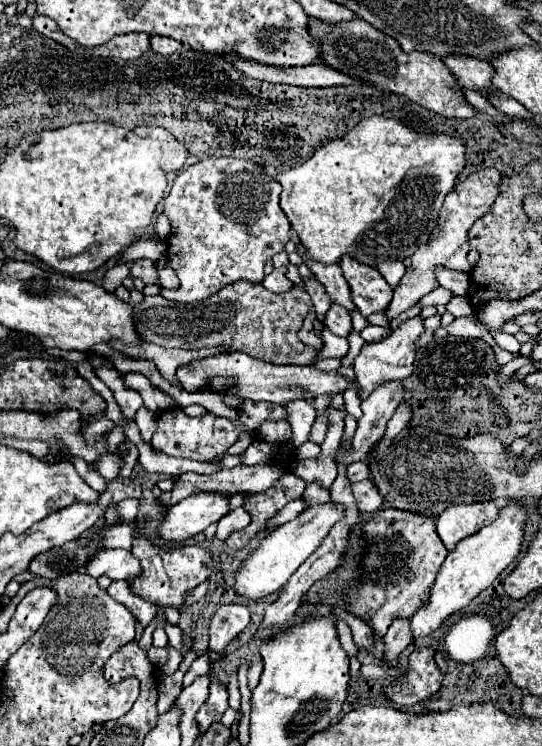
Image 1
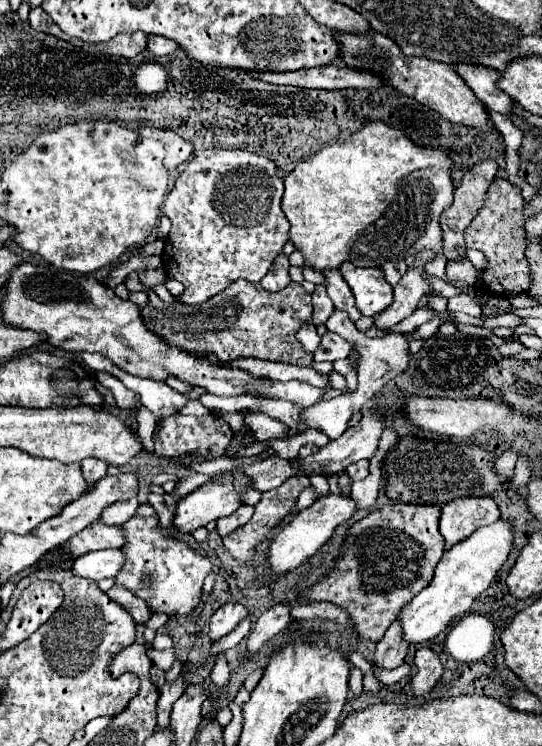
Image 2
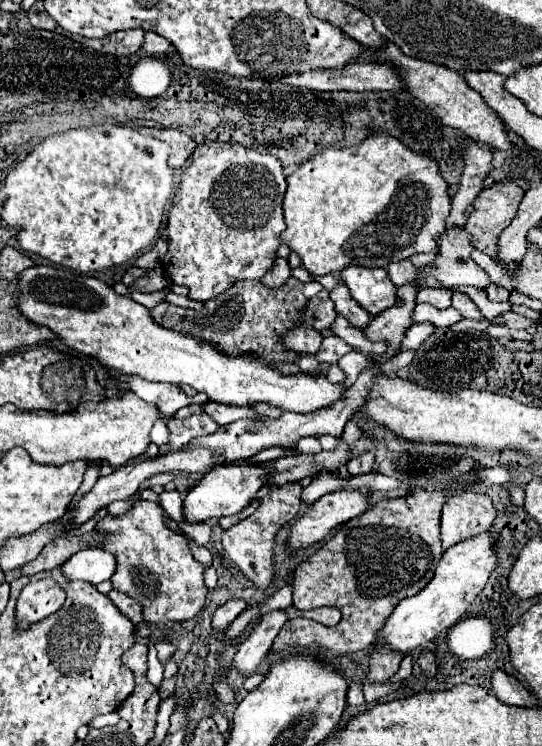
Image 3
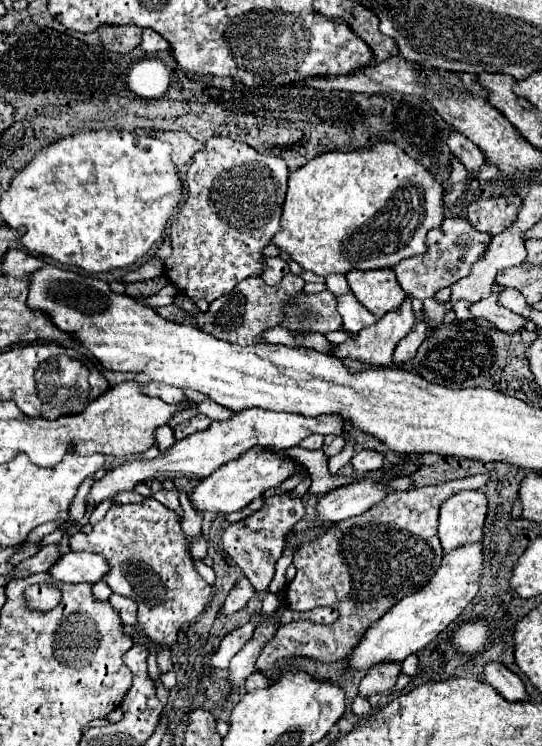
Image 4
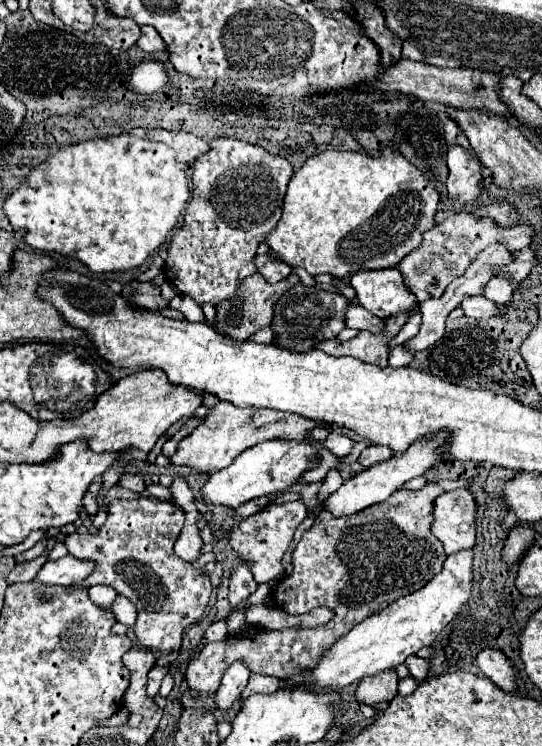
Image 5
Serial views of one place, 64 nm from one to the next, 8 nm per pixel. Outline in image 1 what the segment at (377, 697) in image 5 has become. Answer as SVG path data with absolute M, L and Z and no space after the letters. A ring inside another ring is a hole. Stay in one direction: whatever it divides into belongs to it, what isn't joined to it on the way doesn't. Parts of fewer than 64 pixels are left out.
M396 618L384 636L382 660L390 666L396 666L400 662L400 654L406 650L410 642L412 642L412 632L408 632L408 618Z

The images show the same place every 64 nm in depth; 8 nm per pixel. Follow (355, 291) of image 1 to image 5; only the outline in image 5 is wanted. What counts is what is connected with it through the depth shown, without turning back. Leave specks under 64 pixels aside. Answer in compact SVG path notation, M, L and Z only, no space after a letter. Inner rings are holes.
M398 268L356 272L350 284L356 290L358 304L378 318L390 318L398 312L412 314L418 308L418 300L412 296Z

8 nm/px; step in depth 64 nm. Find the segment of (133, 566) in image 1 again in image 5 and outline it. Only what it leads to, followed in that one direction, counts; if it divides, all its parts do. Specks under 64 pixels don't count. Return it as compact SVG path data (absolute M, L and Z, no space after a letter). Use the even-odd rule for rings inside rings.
M64 556L56 562L46 562L36 574L36 582L52 586L72 586L92 572L92 562L80 562L72 556Z

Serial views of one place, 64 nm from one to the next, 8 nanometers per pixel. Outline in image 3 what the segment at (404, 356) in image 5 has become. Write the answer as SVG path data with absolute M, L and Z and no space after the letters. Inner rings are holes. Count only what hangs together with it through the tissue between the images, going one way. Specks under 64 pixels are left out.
M420 322L420 324L414 324L412 328L408 328L402 344L400 344L400 350L418 350L418 346L434 332L434 324L430 322Z

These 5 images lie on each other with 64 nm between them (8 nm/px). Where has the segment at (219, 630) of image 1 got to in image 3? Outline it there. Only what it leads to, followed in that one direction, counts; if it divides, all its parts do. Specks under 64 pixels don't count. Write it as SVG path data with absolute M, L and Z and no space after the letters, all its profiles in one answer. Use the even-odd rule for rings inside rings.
M232 598L232 600L228 600L224 606L220 606L220 608L214 612L212 626L218 628L218 630L224 630L240 612L244 612L244 608L246 608L246 600L242 600L242 598Z

